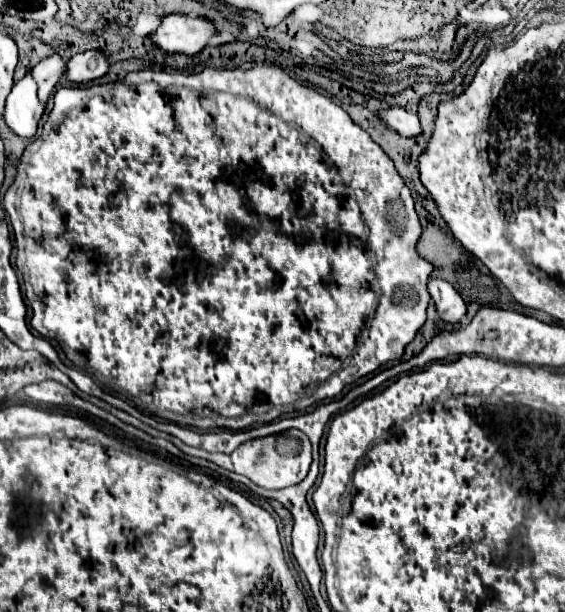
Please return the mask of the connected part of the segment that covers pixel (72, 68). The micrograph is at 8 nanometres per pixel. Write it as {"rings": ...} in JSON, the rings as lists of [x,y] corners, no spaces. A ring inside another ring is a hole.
{"rings":[[[83,51],[79,55],[73,55],[67,61],[63,77],[69,83],[79,85],[79,83],[87,83],[87,81],[93,81],[93,79],[105,75],[107,69],[109,69],[109,65],[101,51]]]}

